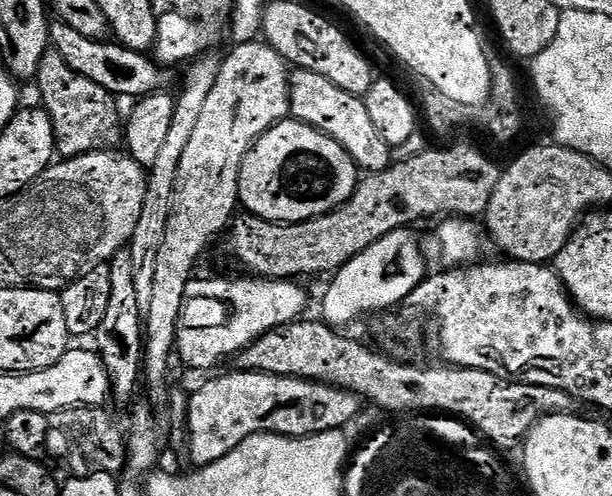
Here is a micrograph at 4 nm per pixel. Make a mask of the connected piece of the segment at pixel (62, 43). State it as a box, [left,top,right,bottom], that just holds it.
[48,21,176,97]

